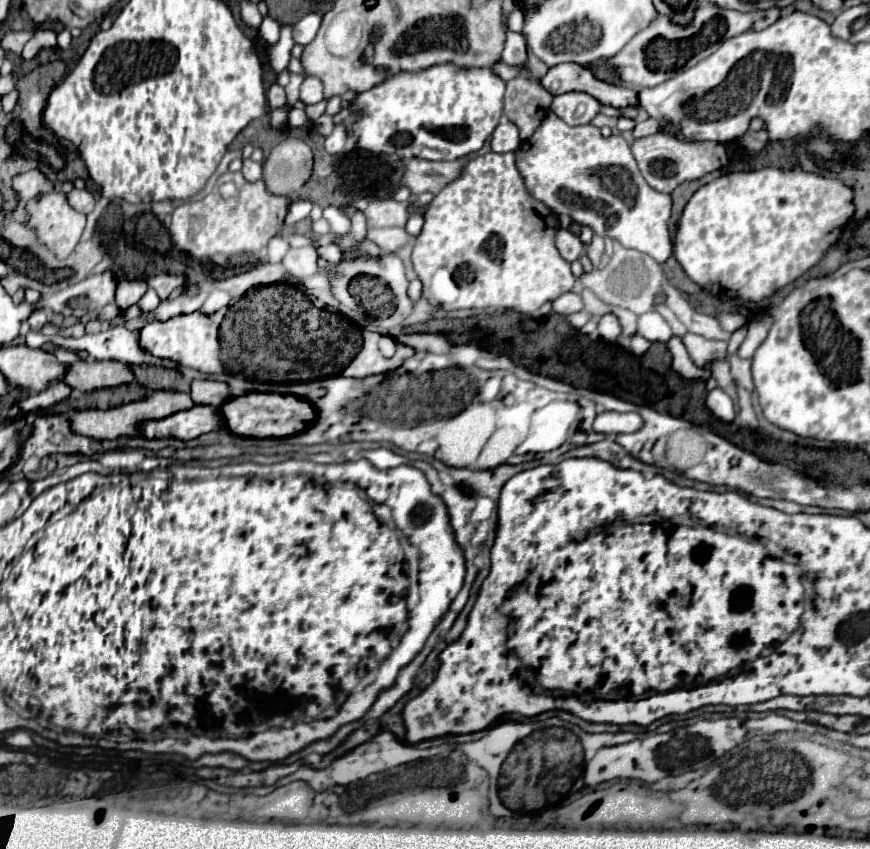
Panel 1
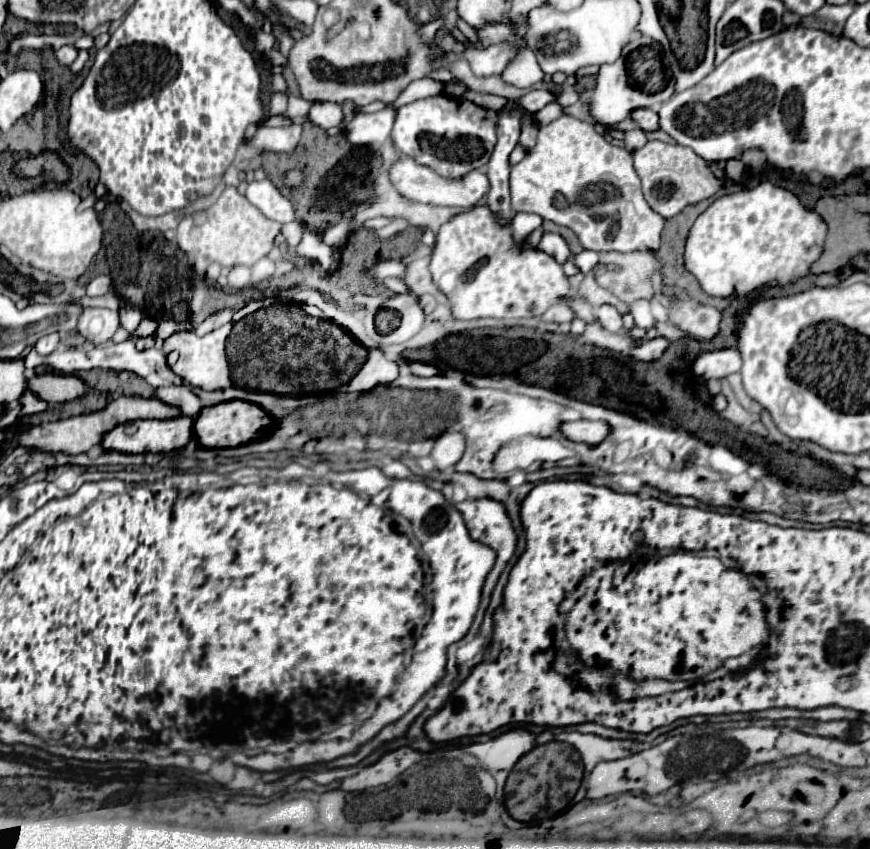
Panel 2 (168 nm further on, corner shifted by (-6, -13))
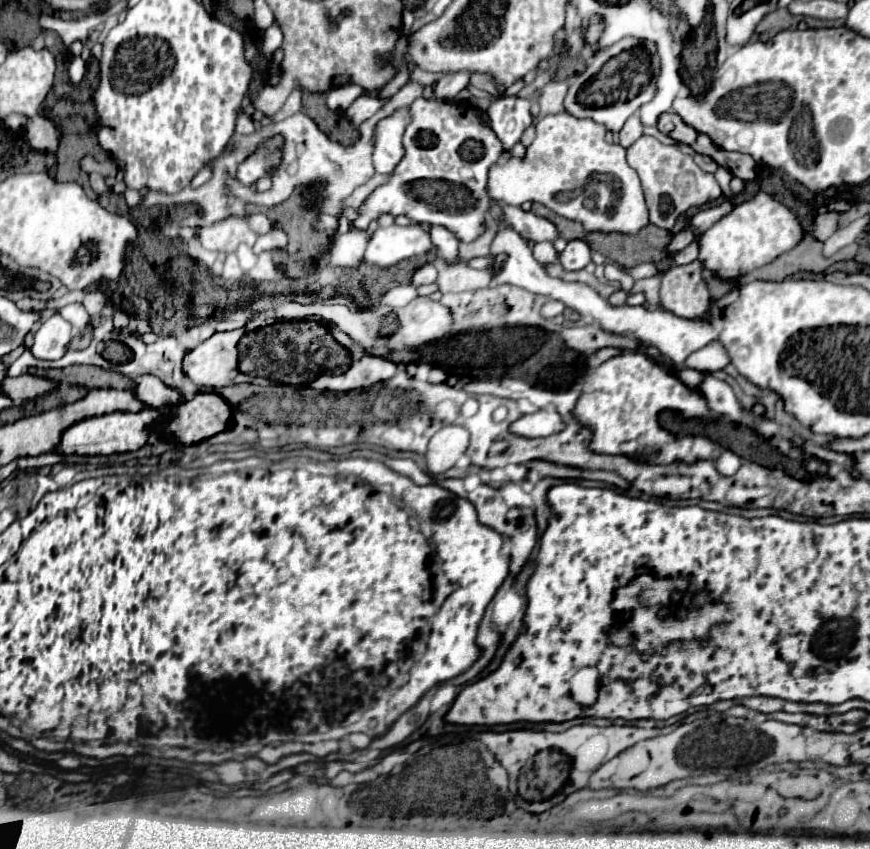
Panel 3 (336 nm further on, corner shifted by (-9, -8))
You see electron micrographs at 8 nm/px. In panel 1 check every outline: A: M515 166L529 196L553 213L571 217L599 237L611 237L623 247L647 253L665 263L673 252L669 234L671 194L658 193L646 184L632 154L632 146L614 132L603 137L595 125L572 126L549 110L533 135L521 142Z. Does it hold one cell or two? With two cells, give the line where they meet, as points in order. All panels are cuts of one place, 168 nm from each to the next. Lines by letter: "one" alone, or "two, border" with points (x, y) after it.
A: one

